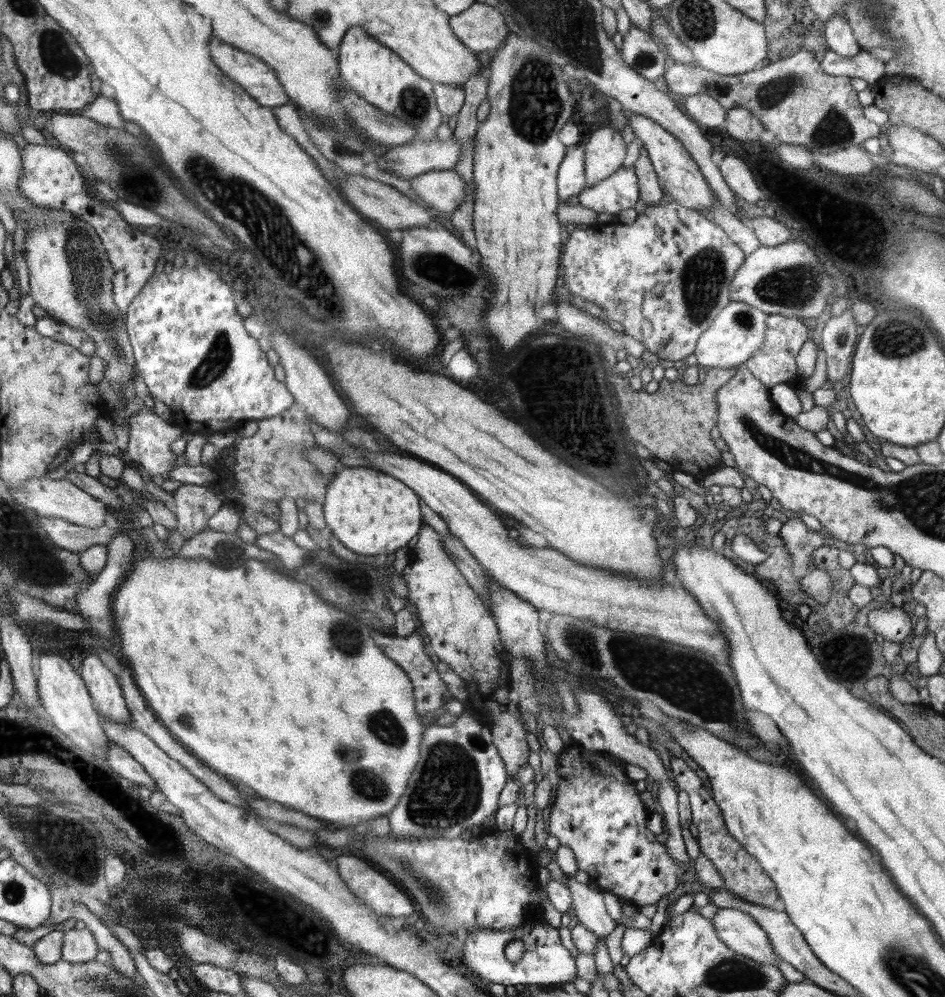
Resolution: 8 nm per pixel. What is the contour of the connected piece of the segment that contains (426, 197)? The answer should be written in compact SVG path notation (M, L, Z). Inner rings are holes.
M429 170L411 179L412 190L427 206L452 214L466 199L466 184L453 170Z

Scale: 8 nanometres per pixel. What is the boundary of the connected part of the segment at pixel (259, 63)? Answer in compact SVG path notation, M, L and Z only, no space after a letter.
M214 36L210 40L210 55L212 55L212 61L218 65L218 68L222 69L234 82L240 84L254 100L258 101L258 104L271 108L282 106L282 104L294 104L294 102L290 102L290 95L284 91L276 71L266 64L266 61L262 61L262 59L258 59L258 57L244 52L242 49L226 44Z

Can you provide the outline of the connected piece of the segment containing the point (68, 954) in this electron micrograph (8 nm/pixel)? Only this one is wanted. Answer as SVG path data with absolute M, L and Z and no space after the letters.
M68 929L62 935L62 960L76 964L85 963L98 954L95 937L90 930Z

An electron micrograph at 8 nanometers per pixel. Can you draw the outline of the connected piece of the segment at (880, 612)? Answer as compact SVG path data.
M875 608L867 615L869 627L885 640L902 643L913 633L915 619L901 608Z

